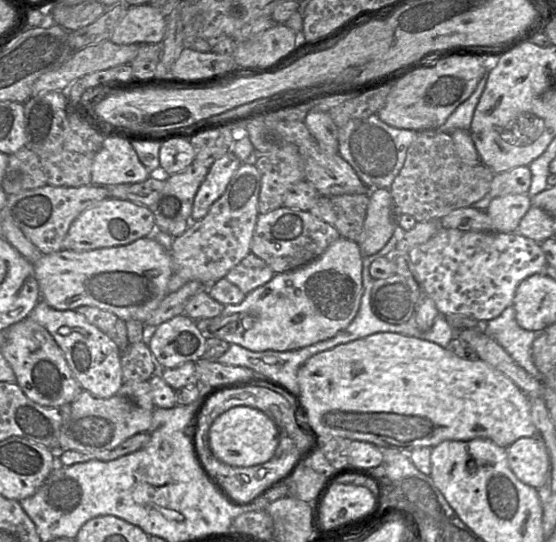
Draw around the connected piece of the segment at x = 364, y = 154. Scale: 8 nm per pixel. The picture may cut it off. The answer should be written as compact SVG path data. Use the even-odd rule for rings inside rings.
M377 114L365 119L352 119L338 128L338 154L354 169L369 190L389 189L419 132L392 127L381 121Z

